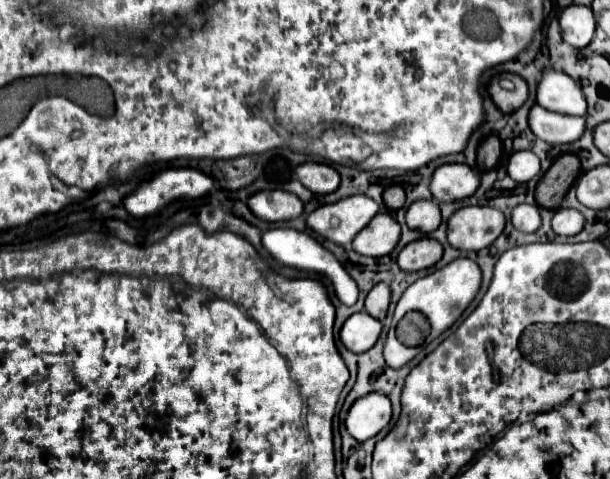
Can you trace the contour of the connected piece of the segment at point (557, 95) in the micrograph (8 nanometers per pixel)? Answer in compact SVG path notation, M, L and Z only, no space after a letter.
M544 69L538 81L536 101L544 109L564 113L564 115L586 115L586 99L570 75L558 69Z

